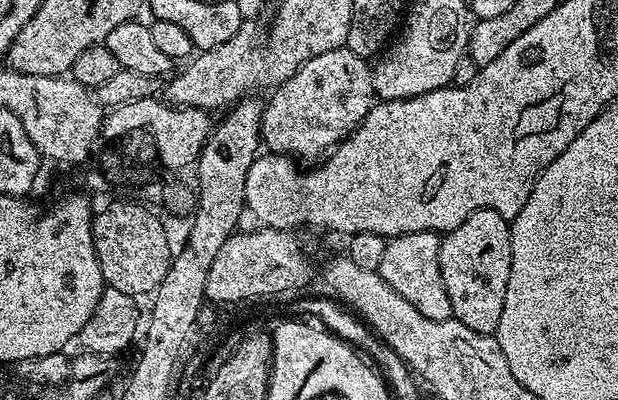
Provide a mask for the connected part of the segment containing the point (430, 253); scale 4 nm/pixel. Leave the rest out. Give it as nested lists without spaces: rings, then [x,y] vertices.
[[[433,230],[401,234],[387,241],[384,257],[378,269],[378,275],[386,281],[392,292],[398,292],[428,320],[448,320],[454,317],[452,300],[444,288],[444,276],[440,276],[440,244],[442,238]]]

